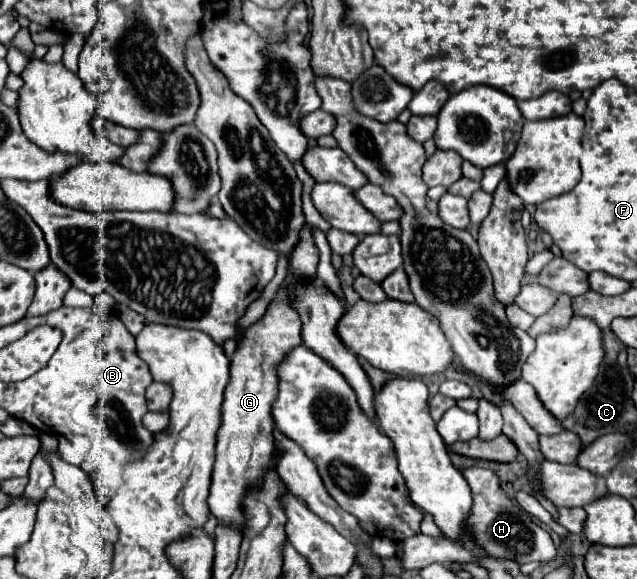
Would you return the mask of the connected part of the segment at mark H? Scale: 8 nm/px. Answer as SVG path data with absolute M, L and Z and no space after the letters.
M466 469L464 477L472 489L474 497L474 507L472 507L472 517L468 519L468 529L476 537L476 543L480 549L484 549L492 557L500 559L512 559L518 563L530 563L530 561L540 561L540 563L550 563L558 559L558 549L552 543L550 535L538 527L520 507L504 495L500 489L498 477L488 471L488 469Z

